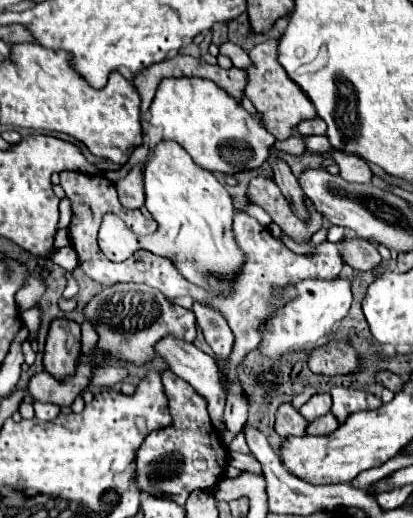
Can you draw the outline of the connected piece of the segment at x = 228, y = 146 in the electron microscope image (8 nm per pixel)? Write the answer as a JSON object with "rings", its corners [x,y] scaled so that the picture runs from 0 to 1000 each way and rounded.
{"rings":[[[402,151],[387,158],[363,205],[363,239],[387,243],[397,270],[431,274],[484,324],[508,332],[571,336],[625,324],[668,274],[562,185],[494,151]]]}

